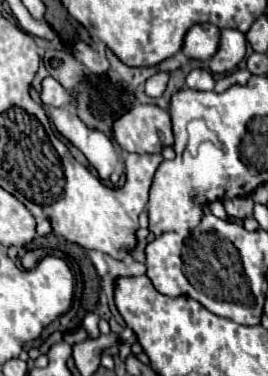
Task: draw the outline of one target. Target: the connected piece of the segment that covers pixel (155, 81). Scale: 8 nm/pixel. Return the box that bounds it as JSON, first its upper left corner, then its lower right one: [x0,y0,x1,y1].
[144,71,168,97]

